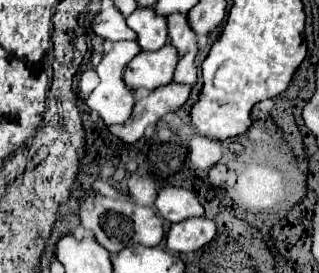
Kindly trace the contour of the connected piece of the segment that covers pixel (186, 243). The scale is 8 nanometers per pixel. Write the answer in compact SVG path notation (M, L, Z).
M188 218L170 226L166 246L172 254L186 254L202 248L214 238L216 224L208 218Z

